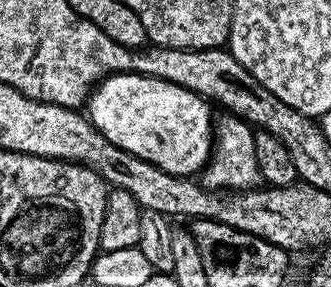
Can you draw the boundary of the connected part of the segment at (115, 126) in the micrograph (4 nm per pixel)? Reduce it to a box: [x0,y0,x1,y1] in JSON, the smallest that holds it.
[87,74,215,176]

